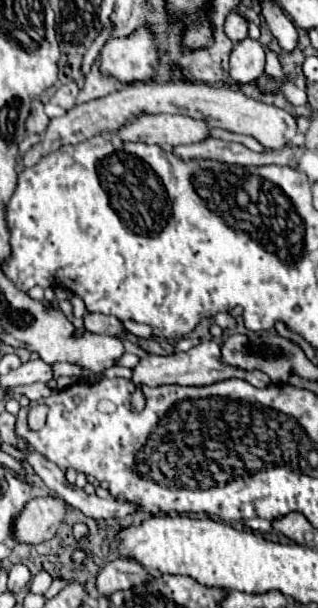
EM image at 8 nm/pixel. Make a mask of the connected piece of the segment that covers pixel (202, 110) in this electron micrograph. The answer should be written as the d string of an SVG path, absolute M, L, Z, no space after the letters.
M176 81L176 83L136 83L126 85L120 91L114 91L106 97L92 99L82 105L74 105L58 119L50 119L48 129L44 131L40 143L32 145L24 157L22 165L32 167L42 157L54 153L58 147L66 143L80 143L94 135L114 135L124 125L134 123L138 117L148 113L180 113L190 115L194 119L206 119L210 127L220 127L232 133L252 135L266 149L278 149L282 143L290 143L296 135L296 119L274 105L266 105L246 97L242 91L234 91L226 85L208 85L208 83L192 83L192 81Z

